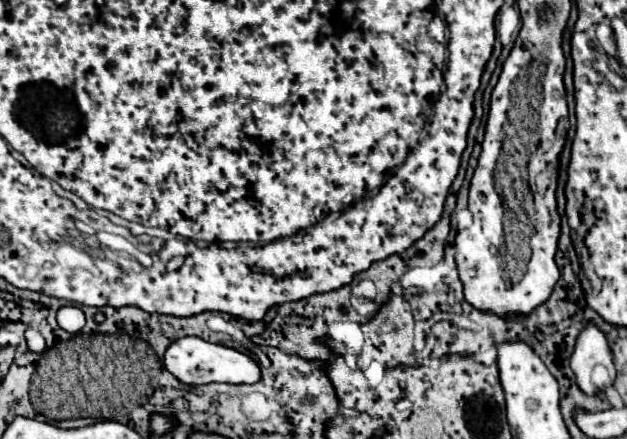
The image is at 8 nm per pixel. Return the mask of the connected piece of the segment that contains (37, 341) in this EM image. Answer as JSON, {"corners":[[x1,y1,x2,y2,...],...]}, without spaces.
{"corners":[[26,329,26,343,28,343,28,349,32,351,32,353,42,353,44,349,46,349,46,343,44,343,44,337,38,333,38,331,34,331,34,329]]}

